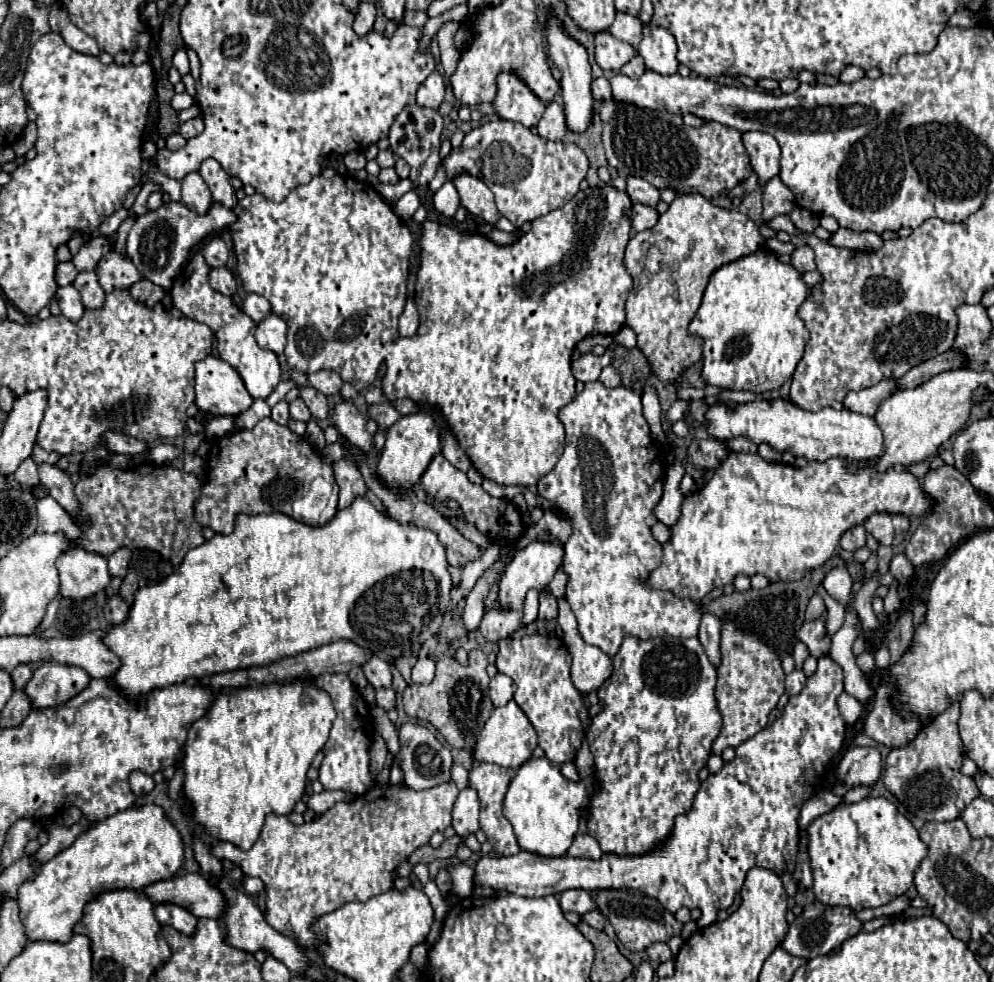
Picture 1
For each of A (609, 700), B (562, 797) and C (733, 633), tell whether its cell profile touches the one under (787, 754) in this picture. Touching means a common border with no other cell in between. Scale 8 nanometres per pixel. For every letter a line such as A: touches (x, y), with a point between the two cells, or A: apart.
A: touches (666, 836)
B: touches (542, 855)
C: touches (750, 737)

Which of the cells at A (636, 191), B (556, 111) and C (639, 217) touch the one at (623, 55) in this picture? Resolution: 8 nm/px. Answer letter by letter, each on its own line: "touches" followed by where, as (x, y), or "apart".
A: apart
B: apart
C: apart

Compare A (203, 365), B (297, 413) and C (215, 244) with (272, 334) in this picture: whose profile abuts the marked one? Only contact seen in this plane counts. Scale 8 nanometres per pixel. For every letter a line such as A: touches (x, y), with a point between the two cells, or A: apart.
A: apart
B: apart
C: apart

